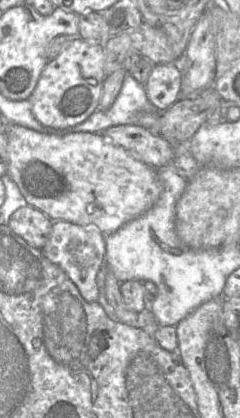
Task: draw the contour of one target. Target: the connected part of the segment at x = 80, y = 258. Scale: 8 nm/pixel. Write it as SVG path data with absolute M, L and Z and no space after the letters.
M54 221L47 243L40 249L46 258L67 274L76 285L82 298L87 302L98 300L97 275L102 266L106 265L105 236L105 234L92 227L80 226L67 221Z

